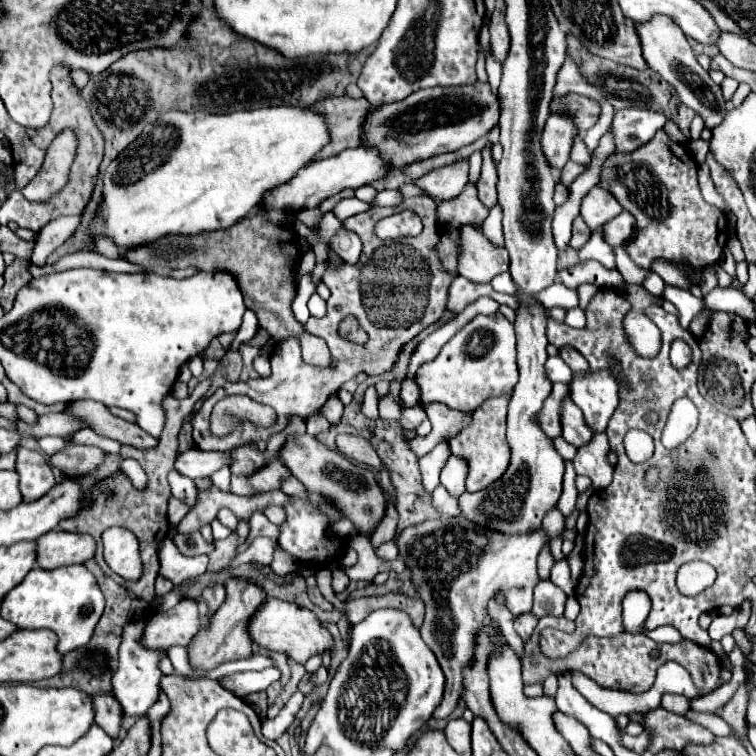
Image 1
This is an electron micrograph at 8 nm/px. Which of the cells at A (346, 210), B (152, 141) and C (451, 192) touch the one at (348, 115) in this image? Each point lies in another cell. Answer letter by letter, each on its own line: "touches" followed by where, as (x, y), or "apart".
A: apart
B: touches (326, 125)
C: apart

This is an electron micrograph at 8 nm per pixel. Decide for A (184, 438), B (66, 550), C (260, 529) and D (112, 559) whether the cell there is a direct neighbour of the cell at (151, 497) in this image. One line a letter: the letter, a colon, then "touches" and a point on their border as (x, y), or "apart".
A: touches (177, 437)
B: touches (82, 533)
C: apart
D: touches (139, 554)

